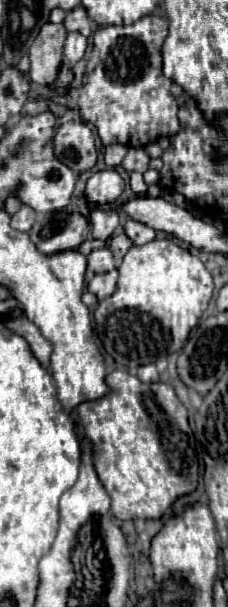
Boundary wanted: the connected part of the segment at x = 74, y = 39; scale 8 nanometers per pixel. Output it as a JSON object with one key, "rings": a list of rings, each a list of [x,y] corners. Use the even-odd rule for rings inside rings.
{"rings":[[[69,33],[65,39],[65,59],[73,65],[79,59],[83,59],[87,49],[87,37],[83,37],[81,33]]]}

